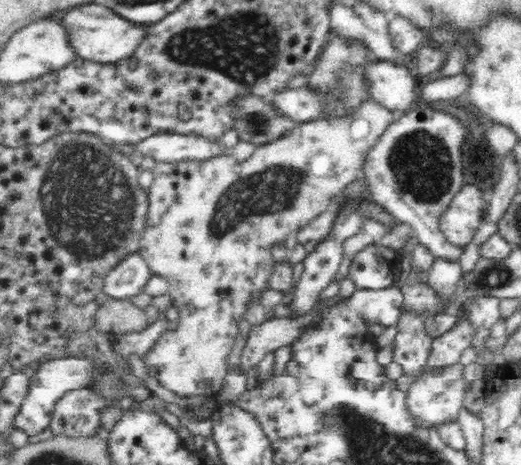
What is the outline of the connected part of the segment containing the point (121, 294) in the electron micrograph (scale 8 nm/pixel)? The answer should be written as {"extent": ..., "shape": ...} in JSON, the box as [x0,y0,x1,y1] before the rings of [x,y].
{"extent":[103,251,154,299],"shape":[[[139,251],[127,254],[105,280],[103,291],[112,299],[130,299],[142,294],[154,273]]]}

